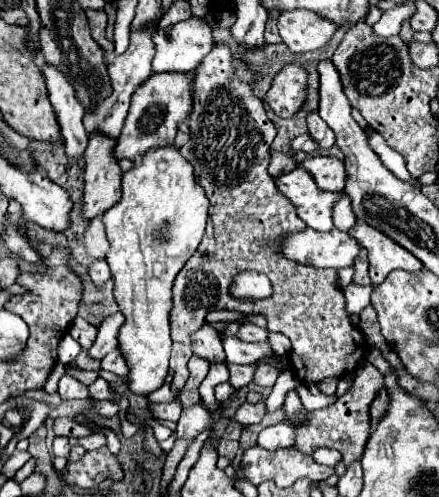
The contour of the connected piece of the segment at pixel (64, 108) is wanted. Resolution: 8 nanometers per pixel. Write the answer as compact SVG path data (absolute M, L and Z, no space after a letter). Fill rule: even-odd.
M43 63L39 69L45 79L49 99L55 109L55 115L57 115L59 131L65 141L65 151L67 151L67 155L77 159L83 155L87 141L89 141L87 133L83 131L83 121L81 121L85 115L85 107L77 99L77 93L73 89L73 85L69 83L69 79L57 67Z

